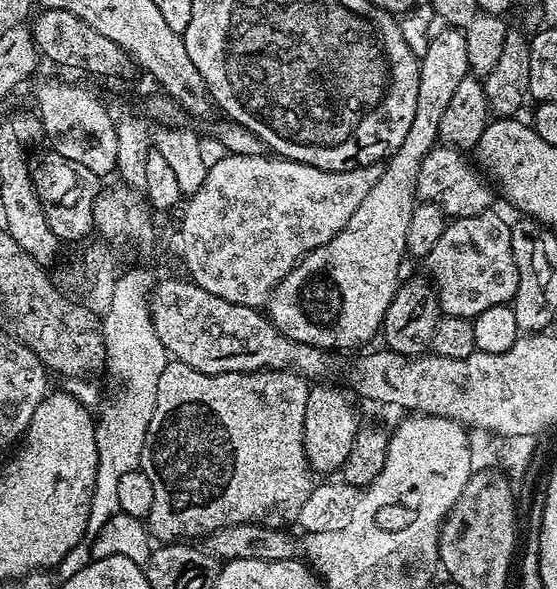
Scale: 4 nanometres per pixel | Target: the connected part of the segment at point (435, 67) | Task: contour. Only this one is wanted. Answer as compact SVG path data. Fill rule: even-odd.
M441 28L429 39L427 52L419 59L419 96L415 120L403 144L384 163L379 180L347 224L327 244L315 248L273 290L267 303L267 317L274 328L291 340L311 344L320 350L353 350L382 333L385 313L402 281L401 258L406 257L407 224L417 198L417 177L423 156L438 145L439 120L457 85L470 77L467 44L457 28Z

